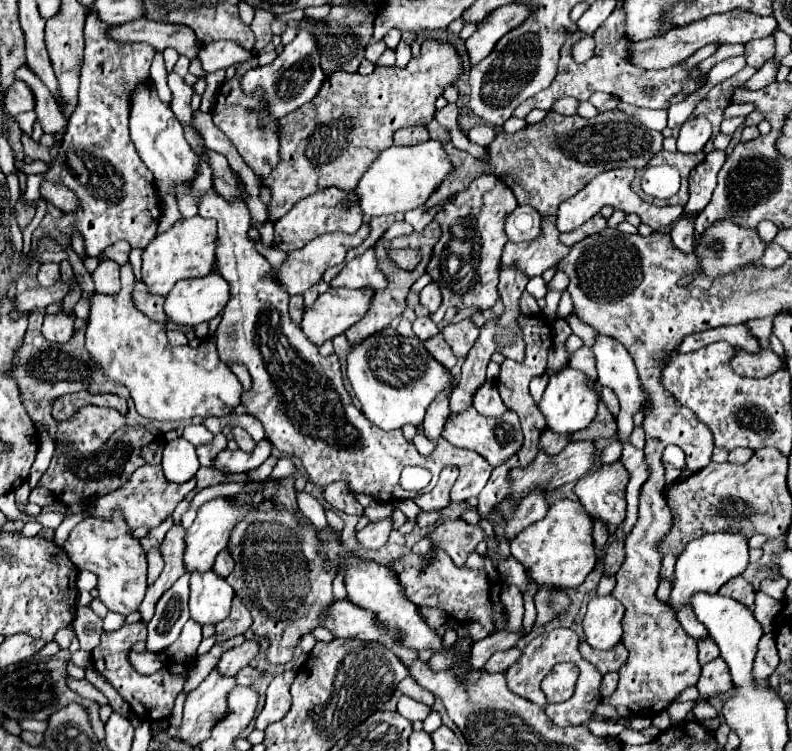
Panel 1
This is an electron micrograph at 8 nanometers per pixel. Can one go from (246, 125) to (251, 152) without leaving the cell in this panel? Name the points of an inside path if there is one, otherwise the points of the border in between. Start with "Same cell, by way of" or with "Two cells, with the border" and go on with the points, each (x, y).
Same cell, by way of (248, 138)

